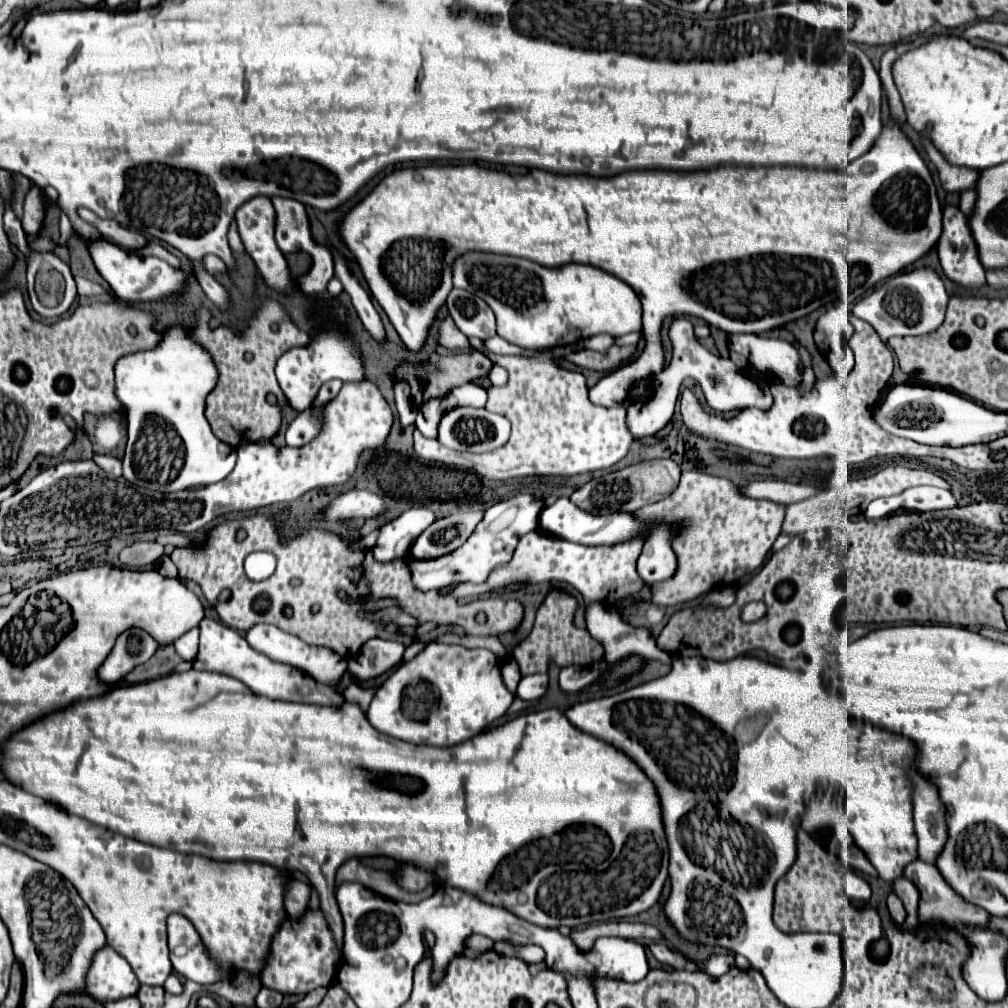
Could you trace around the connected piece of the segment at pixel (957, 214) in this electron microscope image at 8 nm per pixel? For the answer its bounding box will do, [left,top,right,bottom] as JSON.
[936,205,986,289]

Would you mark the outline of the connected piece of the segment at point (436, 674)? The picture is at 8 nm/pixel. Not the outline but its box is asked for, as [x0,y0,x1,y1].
[366,643,514,747]

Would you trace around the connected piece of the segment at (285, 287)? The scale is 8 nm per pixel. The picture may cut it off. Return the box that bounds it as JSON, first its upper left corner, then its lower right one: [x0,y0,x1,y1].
[236,197,290,293]

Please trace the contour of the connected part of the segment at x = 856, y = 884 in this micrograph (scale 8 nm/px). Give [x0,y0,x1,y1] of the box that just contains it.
[844,871,872,901]

